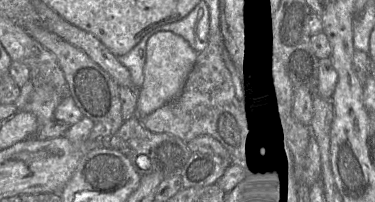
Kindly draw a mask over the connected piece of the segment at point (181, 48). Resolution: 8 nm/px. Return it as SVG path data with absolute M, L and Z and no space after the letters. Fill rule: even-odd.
M156 32L149 38L143 70L144 81L138 90L137 114L140 117L153 113L181 94L197 56L198 52L183 37L175 33Z

